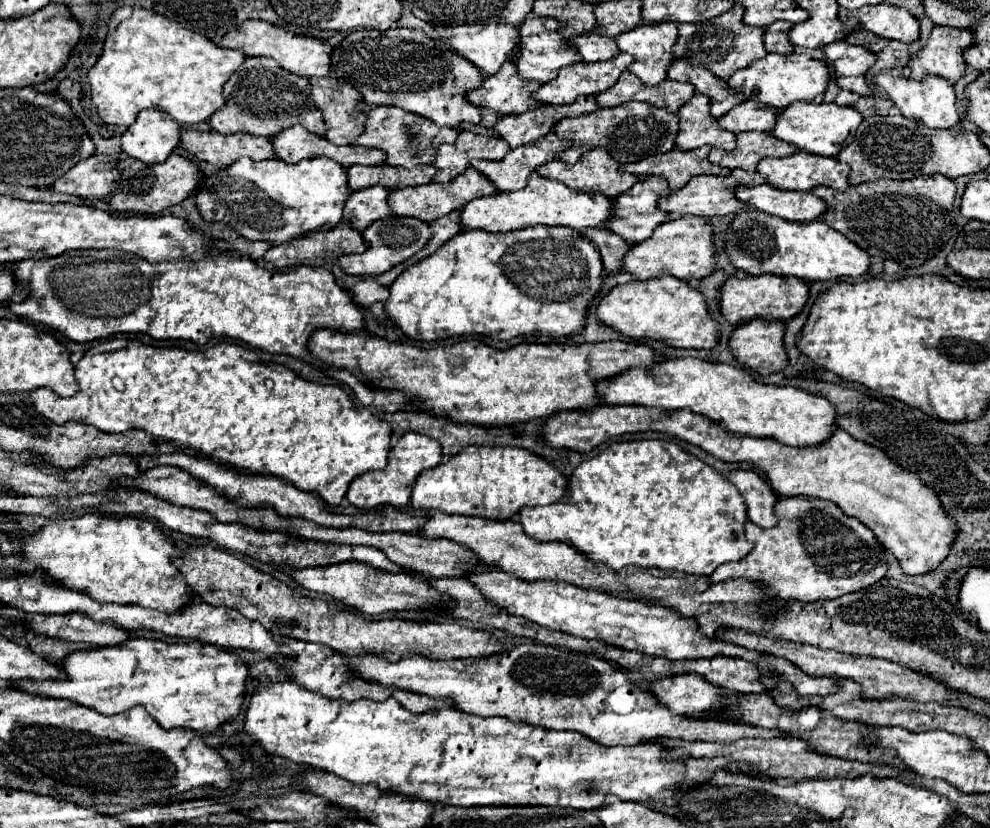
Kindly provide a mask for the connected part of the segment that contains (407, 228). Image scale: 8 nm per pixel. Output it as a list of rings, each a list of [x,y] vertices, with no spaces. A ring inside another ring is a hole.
[[[386,216],[382,220],[372,222],[364,232],[364,244],[366,250],[362,254],[344,254],[338,256],[338,266],[352,276],[378,276],[386,270],[390,270],[392,266],[408,260],[410,256],[414,256],[418,250],[422,250],[428,240],[430,240],[430,228],[426,222],[416,220],[416,218],[402,218],[402,216]]]

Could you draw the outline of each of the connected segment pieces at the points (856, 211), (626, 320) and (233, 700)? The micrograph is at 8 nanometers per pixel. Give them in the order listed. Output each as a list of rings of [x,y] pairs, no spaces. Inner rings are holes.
[[[918,176],[918,178],[912,178],[912,180],[884,180],[880,178],[878,182],[864,182],[864,184],[858,184],[858,186],[850,186],[846,192],[838,192],[834,188],[828,188],[828,186],[816,186],[812,190],[812,194],[820,196],[826,204],[828,204],[828,210],[820,216],[830,228],[842,232],[846,238],[850,238],[856,246],[860,246],[864,252],[868,252],[870,256],[876,256],[876,258],[882,258],[882,260],[894,260],[898,264],[904,264],[904,266],[922,266],[926,260],[930,260],[934,254],[938,254],[948,242],[952,242],[960,230],[960,224],[958,224],[958,216],[956,212],[952,212],[952,202],[954,202],[954,192],[956,192],[956,186],[950,178],[946,176]]]
[[[660,276],[644,282],[632,280],[628,284],[614,286],[600,300],[594,312],[602,324],[636,342],[656,340],[674,348],[710,350],[710,342],[718,340],[718,324],[710,318],[704,296],[698,290],[690,288],[684,280],[672,276]]]
[[[128,638],[120,646],[102,646],[92,650],[76,650],[62,658],[60,670],[64,670],[66,680],[18,680],[14,686],[26,694],[64,698],[76,704],[88,706],[104,716],[120,714],[132,706],[144,706],[146,712],[166,730],[170,728],[190,728],[194,732],[214,732],[222,722],[234,718],[240,712],[244,682],[248,668],[228,650],[222,650],[204,642],[176,642],[166,644],[152,638]]]

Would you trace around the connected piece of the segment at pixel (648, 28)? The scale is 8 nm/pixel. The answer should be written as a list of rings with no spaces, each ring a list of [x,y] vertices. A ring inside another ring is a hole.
[[[640,24],[624,34],[616,36],[620,52],[634,58],[628,70],[636,74],[646,86],[656,86],[666,80],[664,68],[672,62],[672,42],[676,42],[676,24]]]

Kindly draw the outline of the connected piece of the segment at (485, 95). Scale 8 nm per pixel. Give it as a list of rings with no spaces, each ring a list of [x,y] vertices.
[[[504,62],[496,74],[484,76],[480,88],[468,90],[466,98],[474,106],[492,108],[498,114],[522,114],[540,104],[530,96],[538,86],[540,84],[534,80],[520,80],[516,76],[516,66]]]

